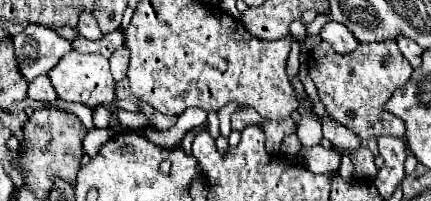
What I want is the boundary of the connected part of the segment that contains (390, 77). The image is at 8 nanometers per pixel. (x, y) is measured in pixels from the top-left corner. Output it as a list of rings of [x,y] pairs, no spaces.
[[[321,41],[308,55],[308,71],[330,119],[342,123],[360,139],[380,135],[404,137],[404,121],[384,111],[384,103],[396,89],[404,87],[412,75],[412,67],[404,55],[400,55],[396,41],[360,43],[350,55],[338,55],[328,42]]]

